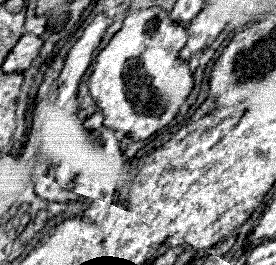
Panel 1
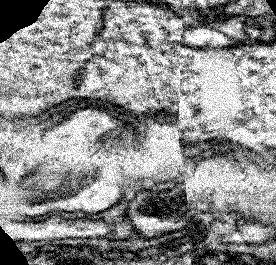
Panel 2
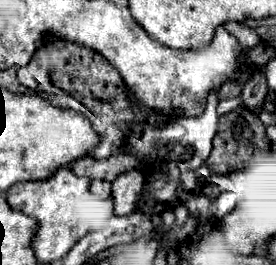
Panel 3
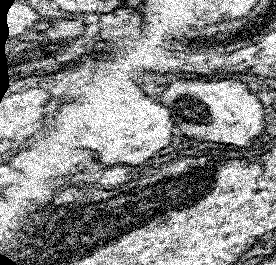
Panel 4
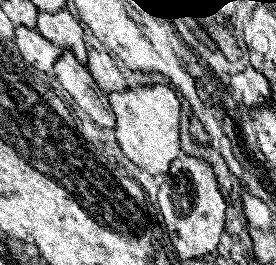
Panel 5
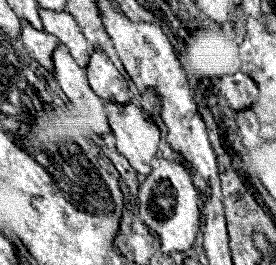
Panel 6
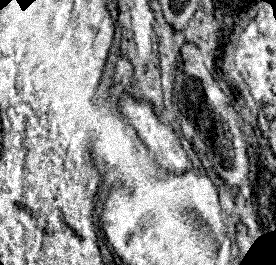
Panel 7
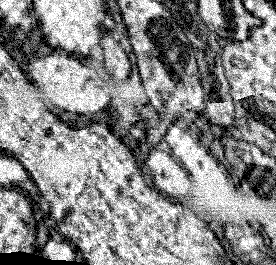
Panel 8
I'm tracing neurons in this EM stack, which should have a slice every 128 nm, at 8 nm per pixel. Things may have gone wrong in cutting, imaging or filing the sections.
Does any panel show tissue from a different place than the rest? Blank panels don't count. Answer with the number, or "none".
3

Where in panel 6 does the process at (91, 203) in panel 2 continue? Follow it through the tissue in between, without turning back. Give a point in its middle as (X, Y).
(137, 140)

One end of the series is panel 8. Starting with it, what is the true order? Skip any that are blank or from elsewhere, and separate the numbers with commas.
8, 7, 2, 1, 4, 5, 6

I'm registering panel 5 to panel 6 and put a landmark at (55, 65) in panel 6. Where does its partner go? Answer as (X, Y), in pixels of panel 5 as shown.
(68, 85)

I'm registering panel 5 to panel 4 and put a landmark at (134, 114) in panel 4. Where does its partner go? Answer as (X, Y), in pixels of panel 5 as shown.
(154, 125)

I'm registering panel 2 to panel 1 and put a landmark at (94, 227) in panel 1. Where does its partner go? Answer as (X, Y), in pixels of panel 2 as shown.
(256, 118)

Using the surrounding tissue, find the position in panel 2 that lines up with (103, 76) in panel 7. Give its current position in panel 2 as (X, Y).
(235, 151)

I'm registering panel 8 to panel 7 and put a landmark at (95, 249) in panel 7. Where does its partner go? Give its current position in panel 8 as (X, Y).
(2, 47)

